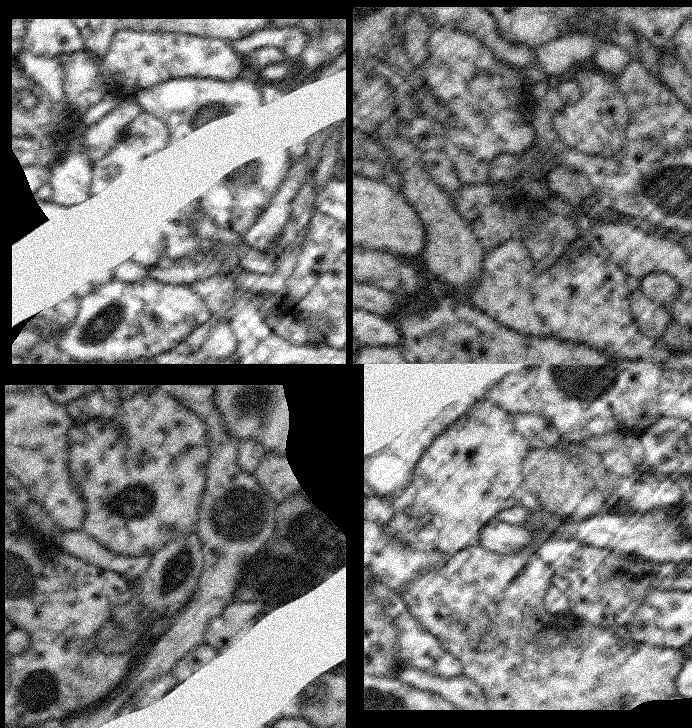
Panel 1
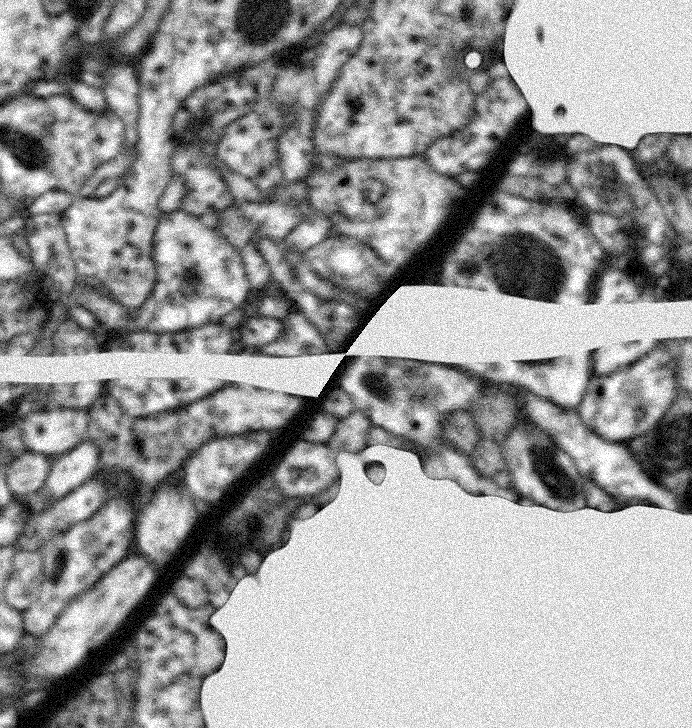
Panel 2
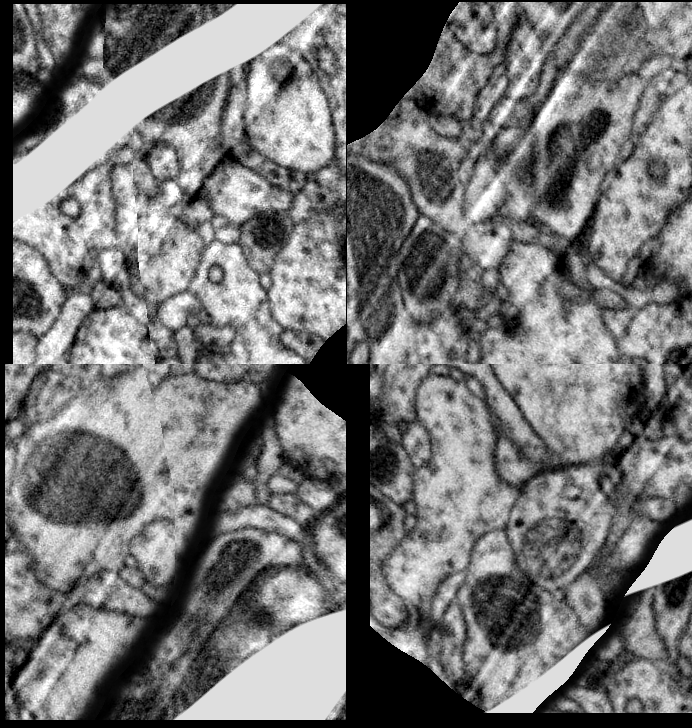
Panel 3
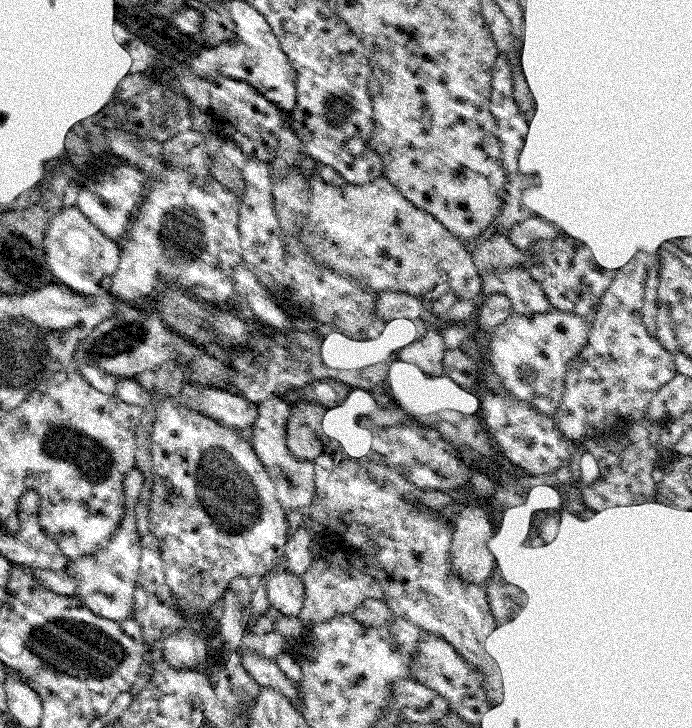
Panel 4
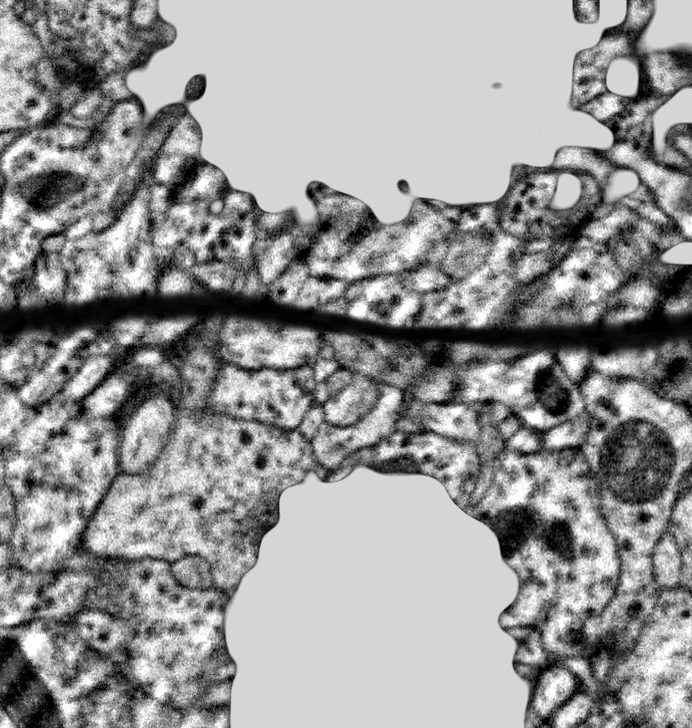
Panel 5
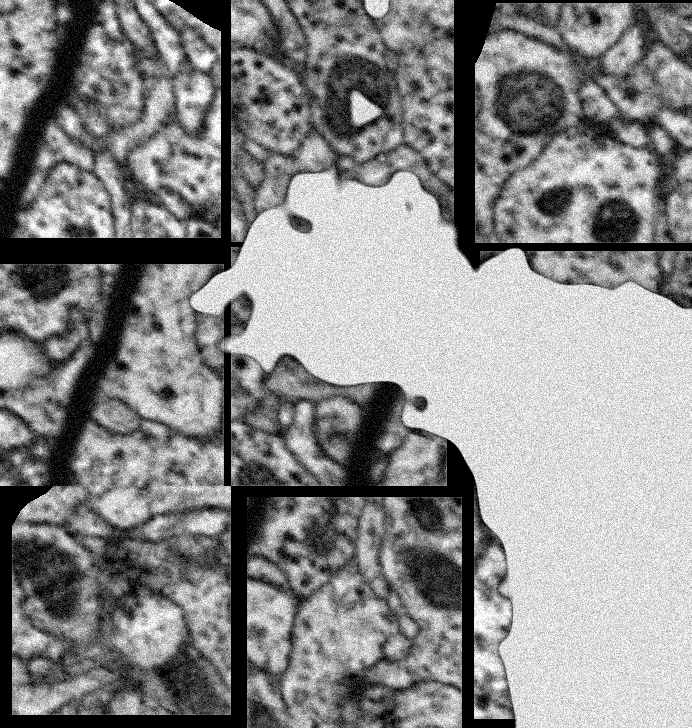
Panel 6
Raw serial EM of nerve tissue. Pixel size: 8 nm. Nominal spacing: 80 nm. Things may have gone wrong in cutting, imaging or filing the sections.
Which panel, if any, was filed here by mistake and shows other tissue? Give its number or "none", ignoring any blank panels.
3

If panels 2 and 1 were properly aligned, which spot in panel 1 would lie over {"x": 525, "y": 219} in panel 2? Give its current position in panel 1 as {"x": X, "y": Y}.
{"x": 598, "y": 408}

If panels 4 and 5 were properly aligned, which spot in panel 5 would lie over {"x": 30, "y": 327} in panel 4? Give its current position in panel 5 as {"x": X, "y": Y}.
{"x": 635, "y": 426}

